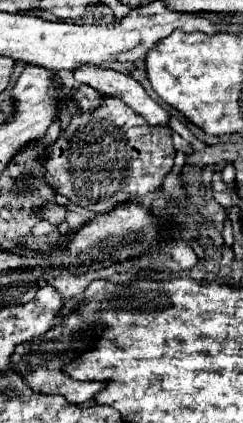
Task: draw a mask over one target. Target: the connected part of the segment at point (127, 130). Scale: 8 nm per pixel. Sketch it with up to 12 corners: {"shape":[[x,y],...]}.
{"shape":[[115,97],[47,147],[47,183],[107,213],[173,169],[167,125]]}

